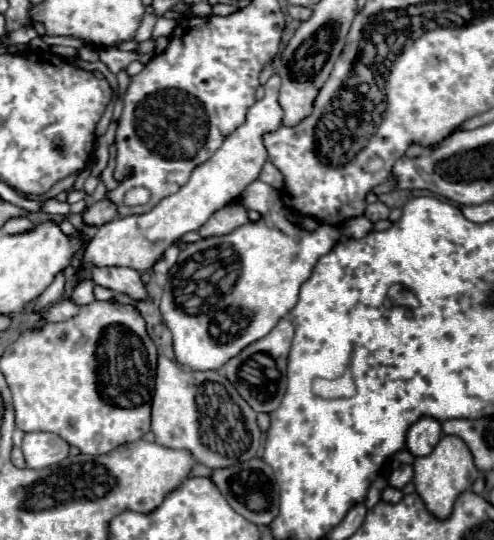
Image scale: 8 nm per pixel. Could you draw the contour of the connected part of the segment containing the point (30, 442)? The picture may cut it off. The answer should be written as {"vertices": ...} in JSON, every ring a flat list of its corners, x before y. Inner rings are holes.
{"vertices":[[52,432,24,434,22,452,28,468,46,468,62,462,68,456,68,442]]}

